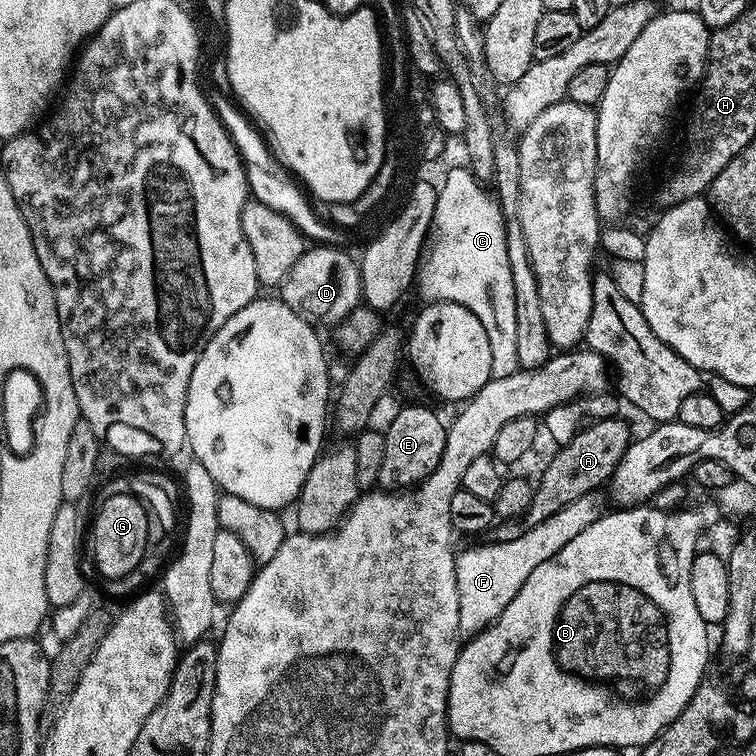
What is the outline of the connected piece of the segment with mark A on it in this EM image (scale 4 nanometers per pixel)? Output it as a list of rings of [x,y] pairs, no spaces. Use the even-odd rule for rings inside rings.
[[[620,418],[599,420],[580,428],[576,436],[570,438],[565,444],[559,445],[548,464],[548,469],[540,476],[540,481],[535,481],[532,489],[532,501],[525,510],[522,523],[500,522],[495,525],[494,534],[496,540],[509,540],[518,538],[525,528],[538,526],[538,522],[546,522],[558,510],[562,510],[570,502],[582,498],[582,494],[590,494],[603,489],[612,479],[618,462],[626,454],[628,445],[634,439],[631,432]]]

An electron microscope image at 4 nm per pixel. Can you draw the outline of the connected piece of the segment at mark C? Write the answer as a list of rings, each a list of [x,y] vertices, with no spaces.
[[[467,167],[452,168],[444,176],[444,185],[439,185],[436,193],[436,205],[434,206],[434,218],[430,229],[430,243],[427,245],[426,251],[423,253],[422,259],[416,269],[416,279],[414,281],[414,290],[421,296],[424,304],[437,304],[438,302],[454,302],[458,306],[466,306],[466,310],[470,310],[470,314],[474,314],[478,318],[478,322],[482,322],[482,330],[486,330],[486,339],[490,342],[490,370],[493,376],[498,378],[506,378],[510,374],[514,374],[520,368],[518,362],[517,342],[516,342],[516,324],[514,322],[514,281],[510,278],[510,258],[506,258],[506,230],[508,225],[504,211],[500,209],[500,201],[496,199],[491,191],[488,192],[483,183],[476,179]]]

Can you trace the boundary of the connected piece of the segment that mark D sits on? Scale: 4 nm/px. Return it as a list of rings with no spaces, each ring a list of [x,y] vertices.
[[[308,246],[302,258],[290,266],[290,274],[278,285],[279,299],[283,300],[298,318],[313,326],[328,323],[335,326],[353,310],[361,307],[360,265],[343,247]]]

